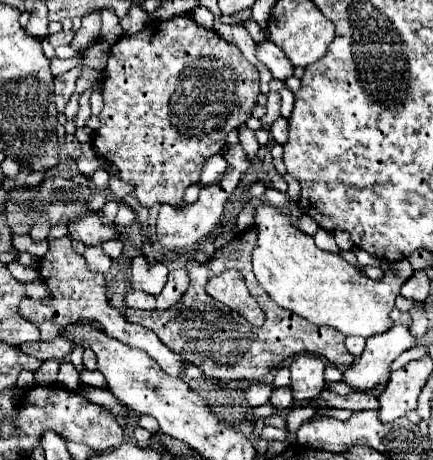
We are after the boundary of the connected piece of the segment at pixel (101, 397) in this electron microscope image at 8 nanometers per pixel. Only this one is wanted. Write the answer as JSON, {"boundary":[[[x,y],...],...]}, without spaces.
{"boundary":[[[79,386],[77,394],[81,394],[83,398],[95,402],[95,404],[103,404],[105,408],[111,408],[111,412],[115,412],[115,416],[133,416],[133,412],[129,412],[127,408],[123,408],[123,404],[119,404],[119,400],[115,400],[115,396],[111,396],[111,392],[107,388],[95,388],[95,386]]]}

